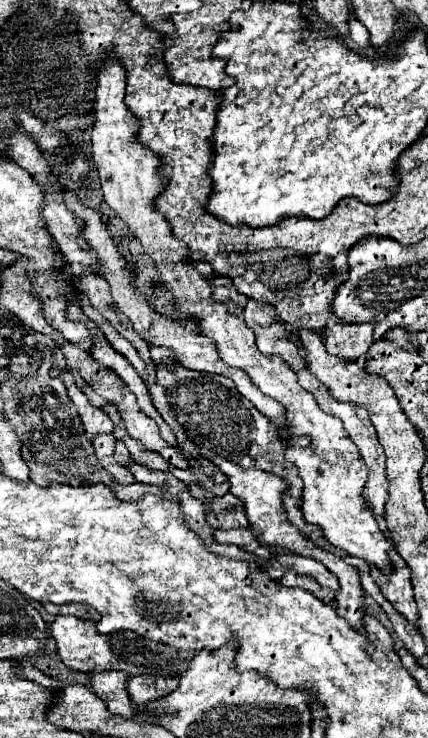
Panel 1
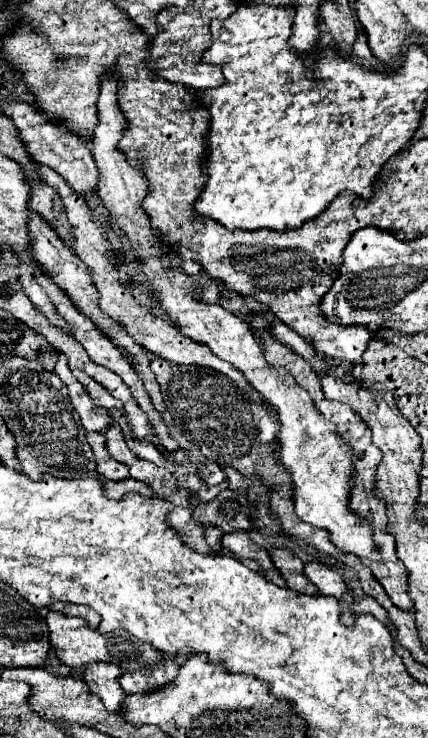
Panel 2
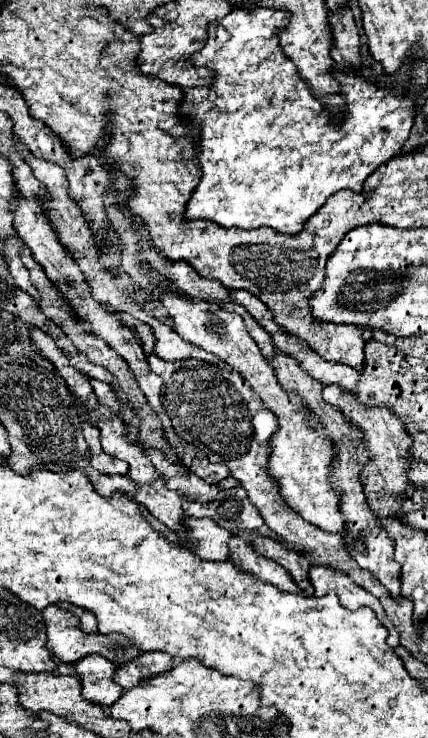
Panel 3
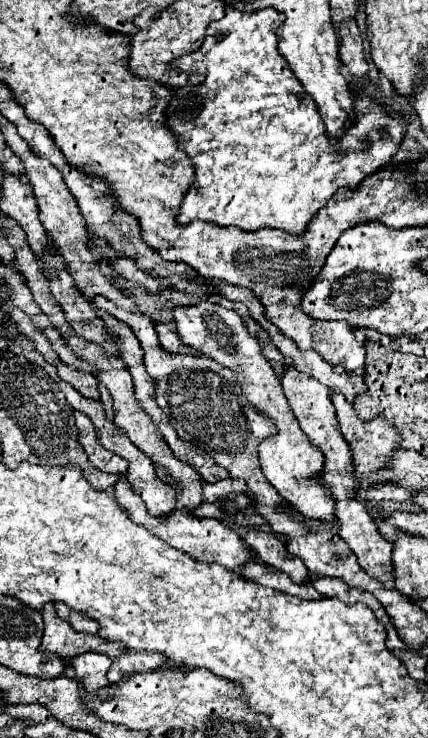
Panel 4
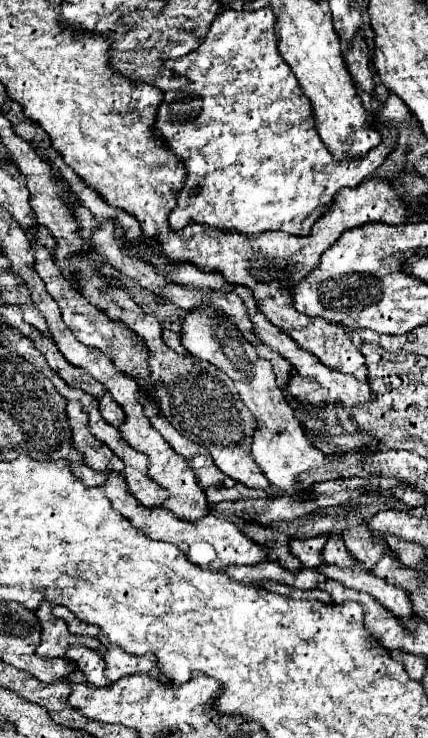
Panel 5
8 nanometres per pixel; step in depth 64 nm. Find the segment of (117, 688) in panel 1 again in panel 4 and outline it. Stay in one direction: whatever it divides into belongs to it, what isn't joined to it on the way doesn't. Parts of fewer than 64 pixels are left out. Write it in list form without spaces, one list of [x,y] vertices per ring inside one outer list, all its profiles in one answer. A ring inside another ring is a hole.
[[[84,652],[84,656],[76,656],[76,660],[70,660],[70,664],[76,668],[76,676],[86,692],[98,692],[100,688],[108,686],[106,672],[112,664],[108,656],[100,656],[96,652]]]

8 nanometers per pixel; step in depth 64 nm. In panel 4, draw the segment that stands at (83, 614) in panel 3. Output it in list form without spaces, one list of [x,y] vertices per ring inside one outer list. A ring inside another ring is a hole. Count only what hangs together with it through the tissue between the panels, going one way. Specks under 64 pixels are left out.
[[[66,610],[66,620],[72,624],[72,628],[76,630],[76,632],[88,632],[88,634],[98,634],[98,624],[96,622],[92,622],[90,618],[86,618],[86,616],[82,616],[80,612],[76,612],[76,610]]]

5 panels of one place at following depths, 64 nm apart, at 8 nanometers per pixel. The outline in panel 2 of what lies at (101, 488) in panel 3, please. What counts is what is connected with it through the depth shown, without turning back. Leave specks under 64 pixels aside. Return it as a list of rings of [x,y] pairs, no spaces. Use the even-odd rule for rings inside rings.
[[[132,478],[116,480],[116,482],[110,480],[108,482],[108,498],[122,498],[128,492],[138,492],[138,494],[146,496],[146,494],[150,494],[150,488],[146,484],[142,484],[142,482],[132,480]]]

